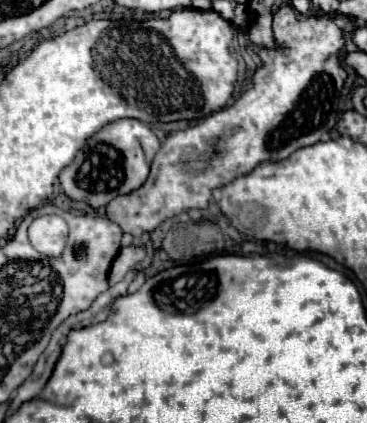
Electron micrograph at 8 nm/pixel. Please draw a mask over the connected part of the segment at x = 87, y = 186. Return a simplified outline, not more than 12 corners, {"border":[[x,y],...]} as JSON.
{"border":[[114,121],[62,169],[66,197],[92,209],[144,185],[160,141]]}

